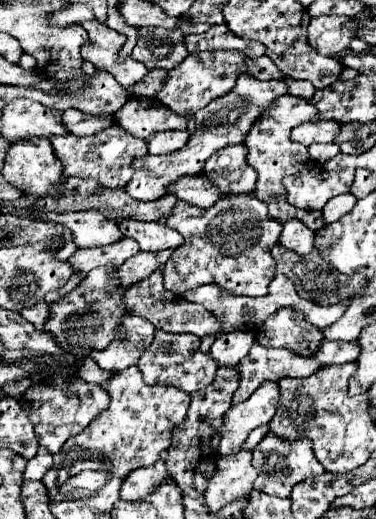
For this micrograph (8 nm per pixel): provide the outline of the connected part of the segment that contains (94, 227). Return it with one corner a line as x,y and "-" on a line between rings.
96,210
88,212
36,212
36,220
54,221
68,228
74,236
74,244
78,248
92,248
102,244
112,244
122,238
118,224
114,220
106,220

